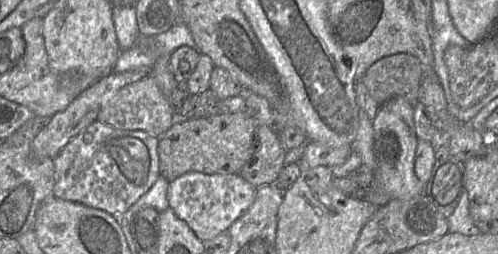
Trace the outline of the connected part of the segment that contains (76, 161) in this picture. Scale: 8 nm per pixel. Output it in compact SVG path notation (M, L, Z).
M98 120L93 121L73 137L54 158L54 197L81 203L110 215L125 213L160 176L159 138L145 131L121 130Z

